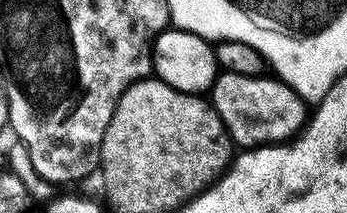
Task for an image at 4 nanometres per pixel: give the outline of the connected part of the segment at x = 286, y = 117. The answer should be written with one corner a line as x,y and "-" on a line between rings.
220,72
209,90
209,100
232,142
239,147
286,143
292,140
309,120
308,102
300,99
285,82
271,75
250,77

